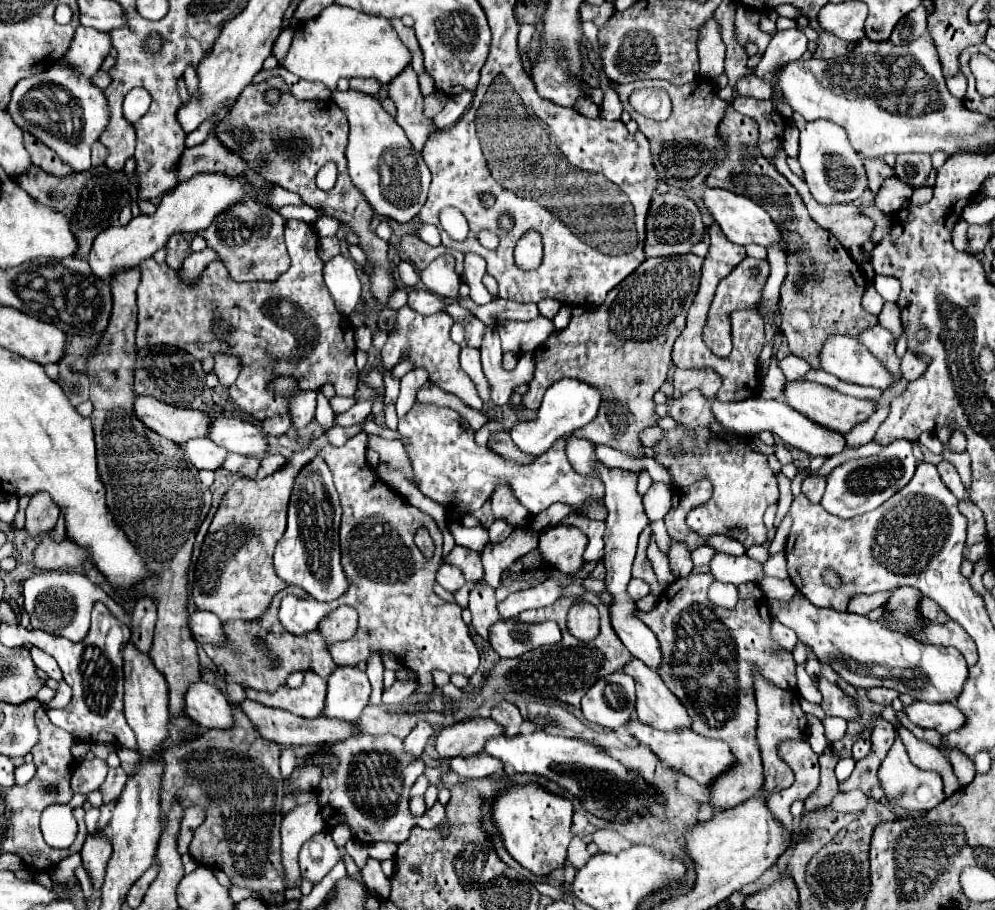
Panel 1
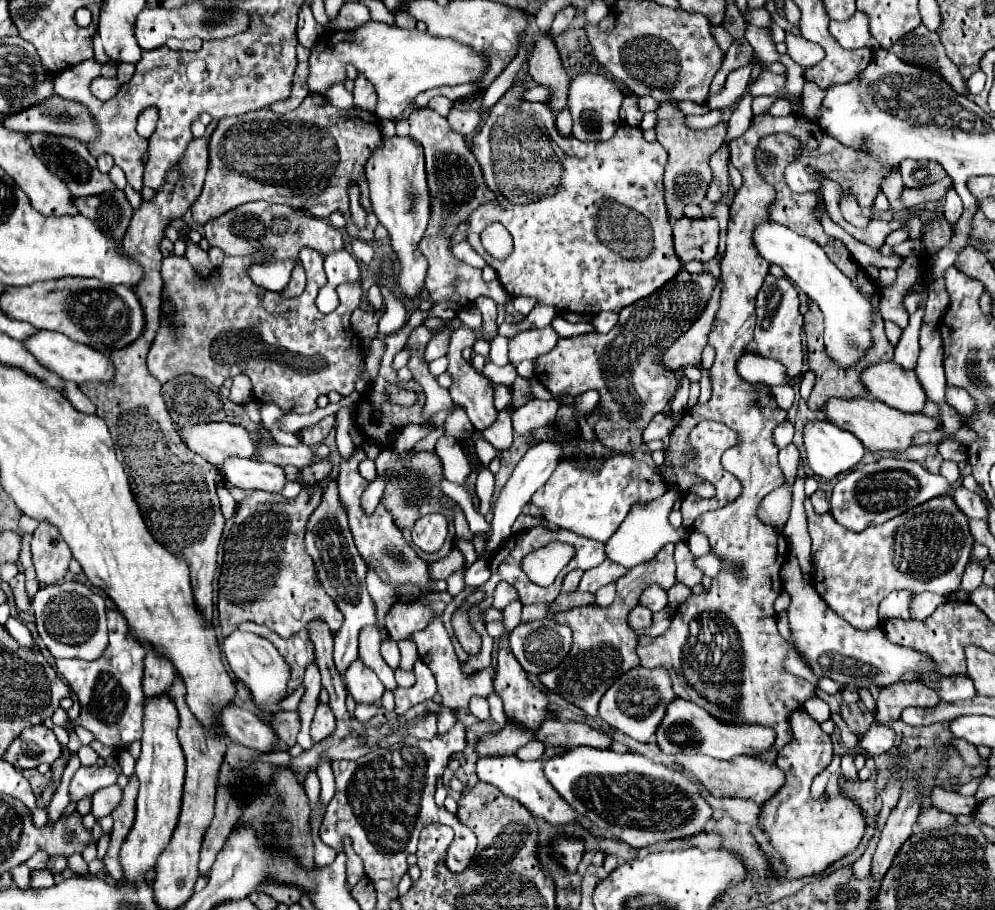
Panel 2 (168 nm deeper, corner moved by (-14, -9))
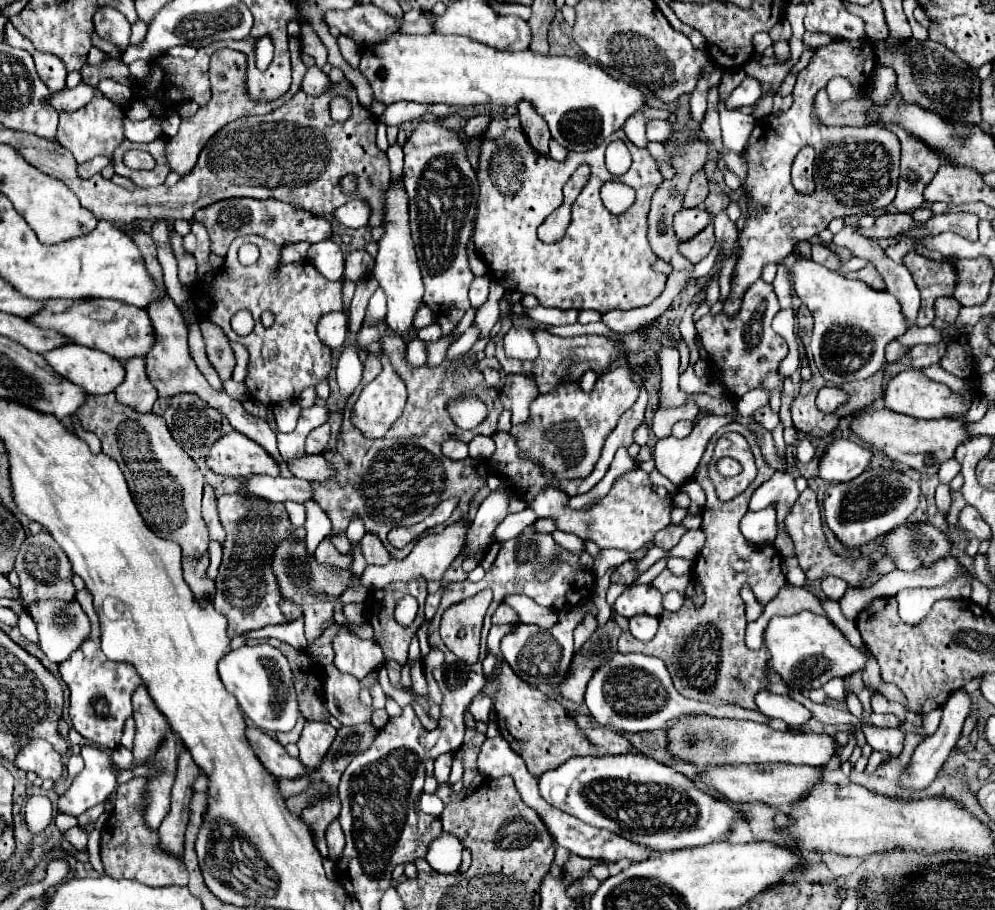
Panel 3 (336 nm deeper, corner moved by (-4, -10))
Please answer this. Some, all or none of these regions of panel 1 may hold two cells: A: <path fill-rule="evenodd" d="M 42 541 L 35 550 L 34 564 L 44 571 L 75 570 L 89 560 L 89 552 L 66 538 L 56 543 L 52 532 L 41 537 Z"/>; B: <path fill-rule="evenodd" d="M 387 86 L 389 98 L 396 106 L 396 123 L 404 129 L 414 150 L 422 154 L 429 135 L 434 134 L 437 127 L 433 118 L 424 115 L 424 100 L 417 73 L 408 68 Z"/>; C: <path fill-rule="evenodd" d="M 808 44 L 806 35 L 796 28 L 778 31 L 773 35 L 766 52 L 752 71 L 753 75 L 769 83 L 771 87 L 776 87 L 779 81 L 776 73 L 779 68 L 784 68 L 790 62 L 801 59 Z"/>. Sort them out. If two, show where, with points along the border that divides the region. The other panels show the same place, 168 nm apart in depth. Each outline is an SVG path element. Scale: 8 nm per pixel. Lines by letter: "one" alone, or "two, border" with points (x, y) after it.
A: one
B: one
C: one

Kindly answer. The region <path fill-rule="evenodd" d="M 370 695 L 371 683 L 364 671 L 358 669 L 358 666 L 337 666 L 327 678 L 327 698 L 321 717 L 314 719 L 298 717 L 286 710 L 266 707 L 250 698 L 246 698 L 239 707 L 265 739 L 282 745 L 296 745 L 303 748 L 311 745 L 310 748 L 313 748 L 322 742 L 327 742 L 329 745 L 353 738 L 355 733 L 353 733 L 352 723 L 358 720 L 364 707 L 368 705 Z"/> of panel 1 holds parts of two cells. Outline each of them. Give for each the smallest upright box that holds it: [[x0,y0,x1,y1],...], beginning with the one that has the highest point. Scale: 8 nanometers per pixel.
[[325,666,371,722],[239,698,355,748]]

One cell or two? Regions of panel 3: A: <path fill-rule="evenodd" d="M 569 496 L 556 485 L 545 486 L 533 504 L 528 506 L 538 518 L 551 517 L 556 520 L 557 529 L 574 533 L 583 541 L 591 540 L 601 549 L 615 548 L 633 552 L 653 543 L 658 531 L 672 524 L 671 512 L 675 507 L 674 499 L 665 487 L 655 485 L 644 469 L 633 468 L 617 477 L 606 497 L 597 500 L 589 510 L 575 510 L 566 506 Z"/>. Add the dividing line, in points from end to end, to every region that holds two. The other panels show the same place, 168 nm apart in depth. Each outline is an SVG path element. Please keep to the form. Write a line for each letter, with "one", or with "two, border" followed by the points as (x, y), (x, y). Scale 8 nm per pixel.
A: one

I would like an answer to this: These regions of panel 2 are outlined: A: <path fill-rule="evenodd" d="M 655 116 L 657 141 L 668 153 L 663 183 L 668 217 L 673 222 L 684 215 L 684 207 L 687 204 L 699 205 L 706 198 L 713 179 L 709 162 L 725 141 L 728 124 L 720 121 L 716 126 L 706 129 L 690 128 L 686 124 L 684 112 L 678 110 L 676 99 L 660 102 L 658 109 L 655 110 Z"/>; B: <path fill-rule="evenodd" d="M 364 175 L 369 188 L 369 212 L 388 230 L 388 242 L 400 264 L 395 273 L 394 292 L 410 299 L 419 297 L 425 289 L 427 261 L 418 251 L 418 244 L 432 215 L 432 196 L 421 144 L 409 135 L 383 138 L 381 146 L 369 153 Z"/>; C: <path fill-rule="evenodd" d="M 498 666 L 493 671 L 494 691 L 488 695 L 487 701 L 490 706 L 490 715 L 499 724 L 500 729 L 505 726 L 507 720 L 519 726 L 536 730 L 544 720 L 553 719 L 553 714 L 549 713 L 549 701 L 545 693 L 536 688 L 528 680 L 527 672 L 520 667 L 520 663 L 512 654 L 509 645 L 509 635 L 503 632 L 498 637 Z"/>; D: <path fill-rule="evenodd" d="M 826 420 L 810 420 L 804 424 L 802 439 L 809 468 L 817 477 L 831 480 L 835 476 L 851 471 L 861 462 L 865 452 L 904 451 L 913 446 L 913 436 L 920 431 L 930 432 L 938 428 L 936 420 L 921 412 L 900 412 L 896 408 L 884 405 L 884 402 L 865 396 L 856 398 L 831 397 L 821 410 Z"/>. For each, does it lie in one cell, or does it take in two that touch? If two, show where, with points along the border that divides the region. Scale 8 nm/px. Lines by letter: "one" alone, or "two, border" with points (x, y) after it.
A: one
B: one
C: two, border (494, 691), (501, 699), (506, 720)
D: two, border (828, 422), (849, 431), (866, 451)

